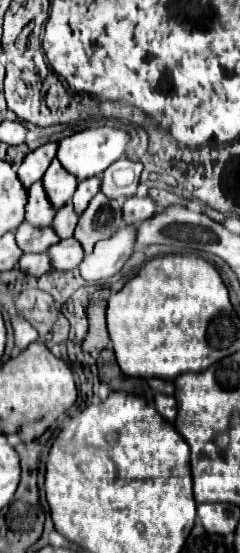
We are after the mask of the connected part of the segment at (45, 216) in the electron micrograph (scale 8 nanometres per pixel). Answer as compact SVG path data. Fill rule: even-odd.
M34 183L28 189L28 205L26 205L26 221L34 227L46 227L52 223L56 209L48 203L48 195L42 183Z

